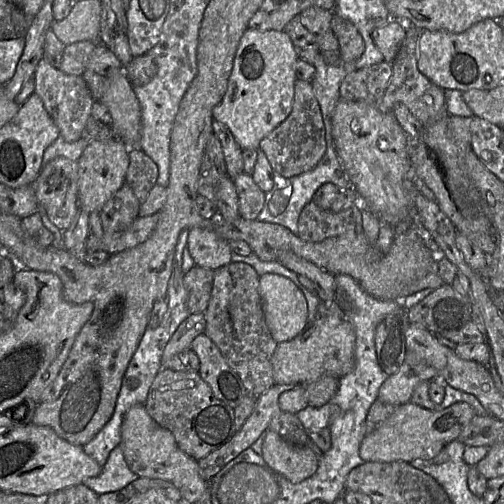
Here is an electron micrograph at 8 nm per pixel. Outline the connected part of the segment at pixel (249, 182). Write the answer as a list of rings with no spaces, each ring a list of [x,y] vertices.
[[[241,173],[233,182],[239,198],[240,217],[256,220],[264,207],[266,193],[259,188],[250,174]]]

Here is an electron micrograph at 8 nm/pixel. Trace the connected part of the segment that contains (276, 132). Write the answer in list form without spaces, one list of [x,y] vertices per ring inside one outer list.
[[[297,79],[294,90],[291,113],[259,144],[272,169],[284,177],[294,177],[312,170],[326,152],[324,121],[311,82]]]

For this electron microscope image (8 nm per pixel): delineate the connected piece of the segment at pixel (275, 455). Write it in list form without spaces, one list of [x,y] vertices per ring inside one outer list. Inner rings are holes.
[[[271,430],[266,431],[262,457],[270,468],[292,483],[311,477],[318,468],[320,458],[308,446],[292,445]]]

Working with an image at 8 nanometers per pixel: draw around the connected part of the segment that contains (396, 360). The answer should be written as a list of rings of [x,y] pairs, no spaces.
[[[401,306],[387,315],[376,327],[377,361],[388,376],[396,373],[404,363],[405,332],[409,325],[408,310]]]

